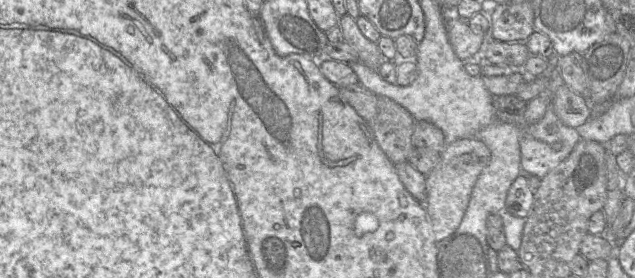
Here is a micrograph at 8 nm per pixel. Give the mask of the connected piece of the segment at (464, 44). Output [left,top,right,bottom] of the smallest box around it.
[445,17,485,60]

